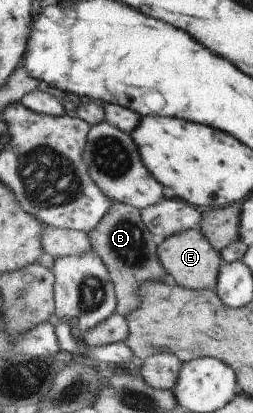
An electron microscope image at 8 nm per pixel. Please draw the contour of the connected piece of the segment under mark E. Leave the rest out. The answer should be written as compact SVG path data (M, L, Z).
M200 228L189 229L159 241L158 254L161 265L174 283L191 289L215 289L223 261L221 253L211 247L210 240Z

